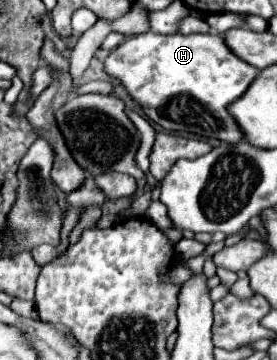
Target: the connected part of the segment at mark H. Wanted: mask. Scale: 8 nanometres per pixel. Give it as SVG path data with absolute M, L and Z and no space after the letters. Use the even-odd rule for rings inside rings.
M141 33L129 37L105 61L111 77L119 79L129 95L141 105L145 117L173 133L195 133L227 143L243 141L245 135L227 105L237 101L255 81L259 69L239 59L217 33L157 35Z

